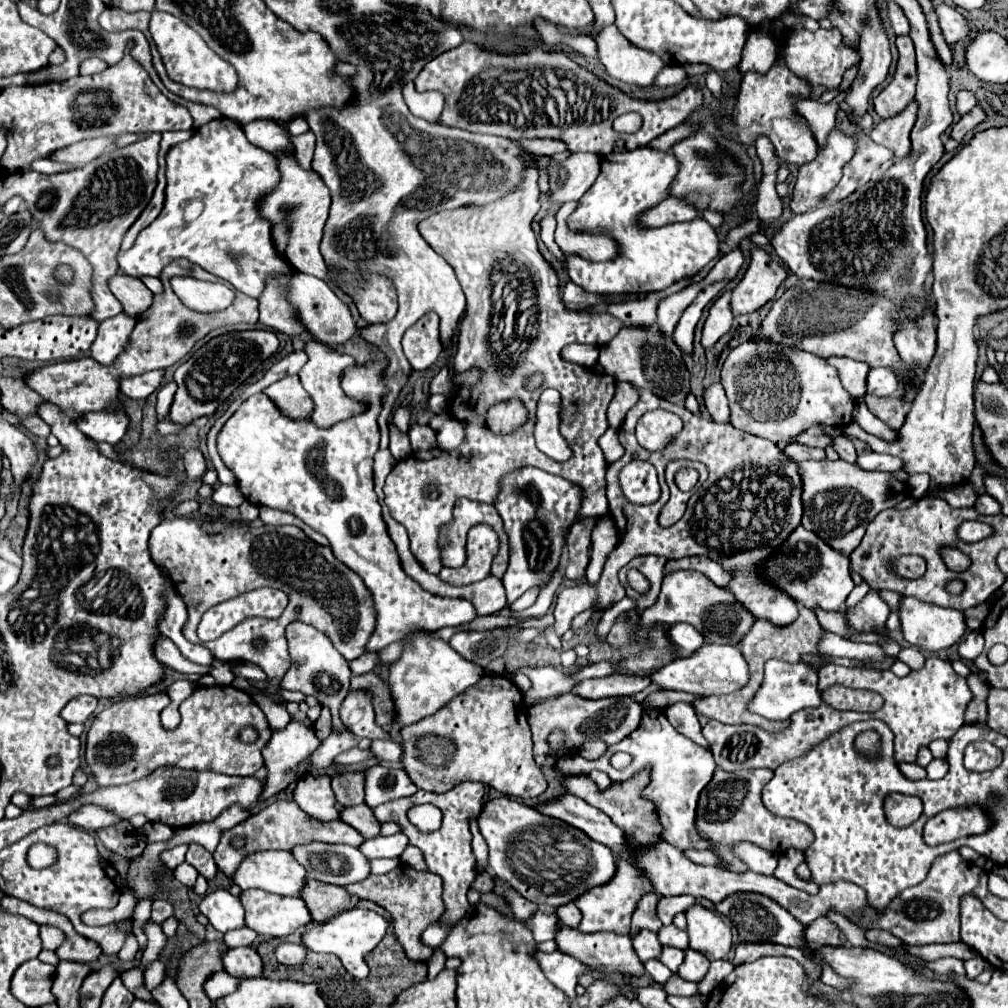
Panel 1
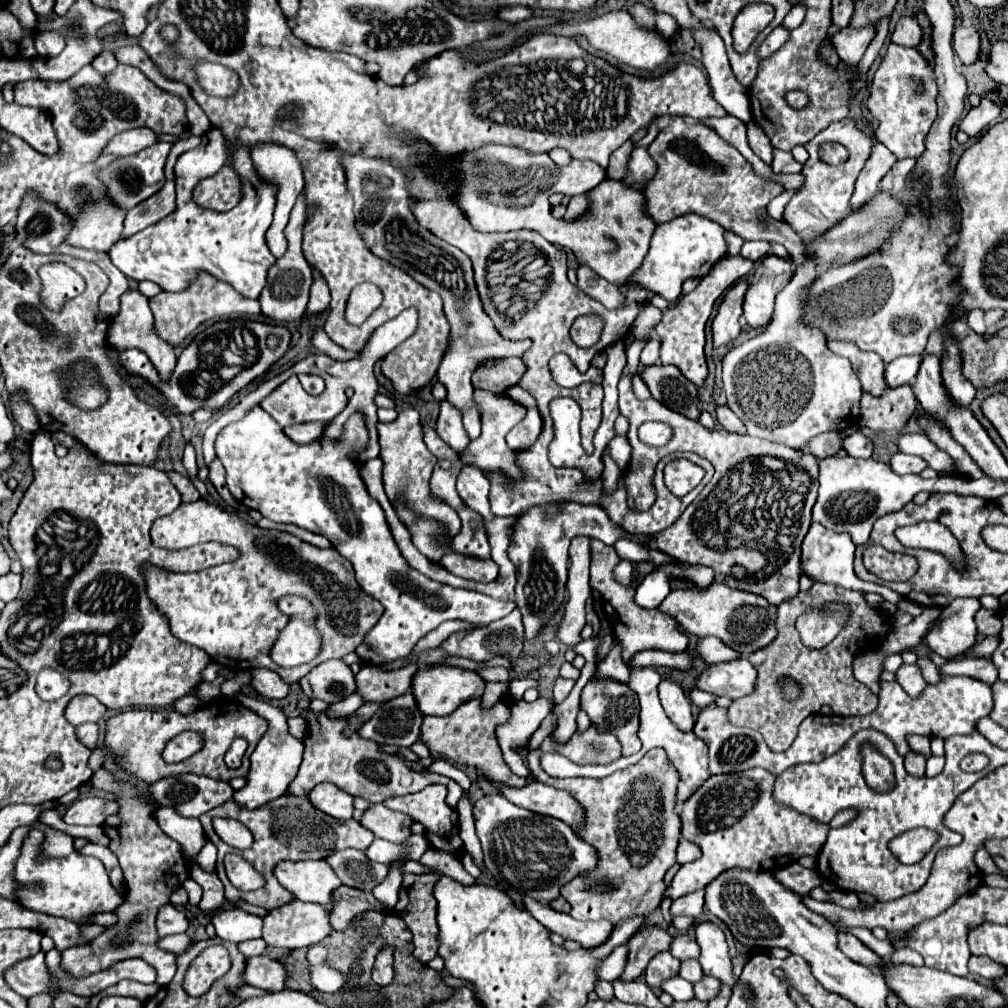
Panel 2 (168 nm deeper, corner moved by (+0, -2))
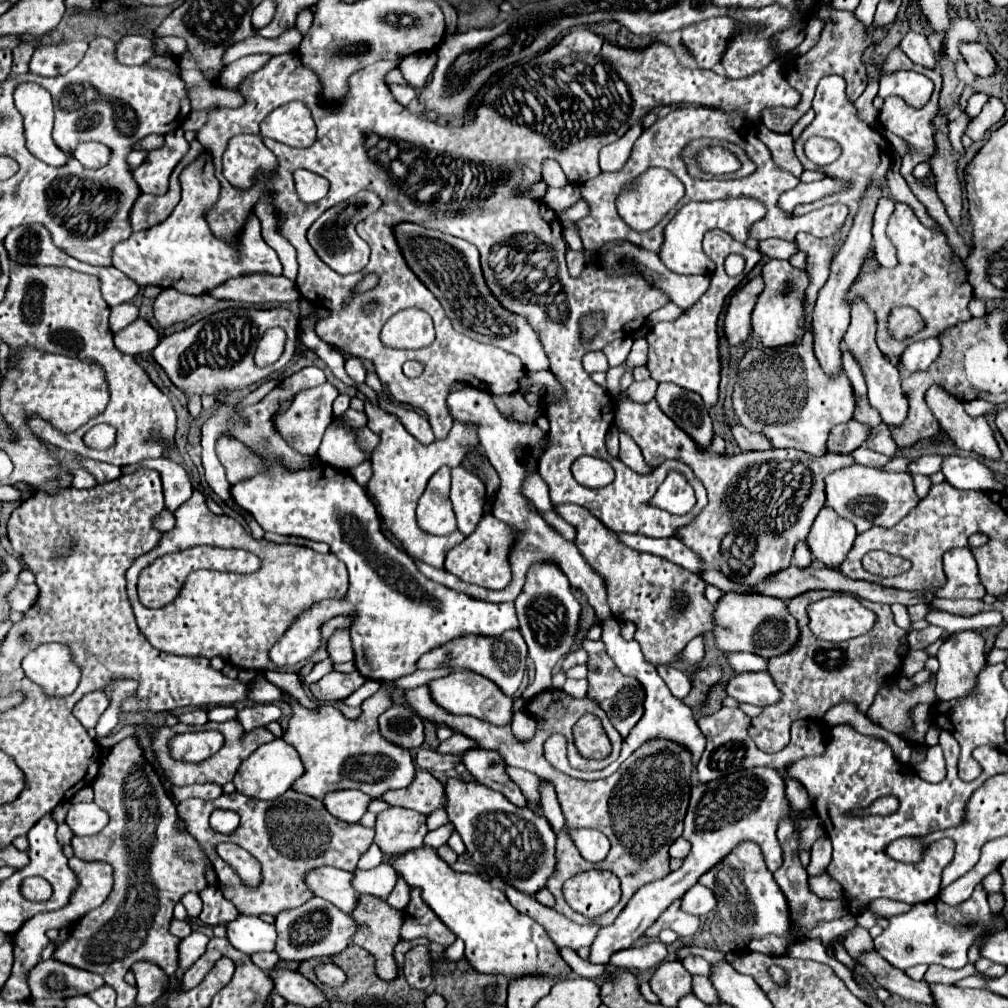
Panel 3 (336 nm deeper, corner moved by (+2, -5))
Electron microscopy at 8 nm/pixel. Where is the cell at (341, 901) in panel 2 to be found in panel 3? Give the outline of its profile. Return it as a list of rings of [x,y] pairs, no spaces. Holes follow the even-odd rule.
[[[360,896],[358,900],[358,906],[356,910],[352,912],[352,916],[356,918],[358,922],[358,932],[356,936],[352,938],[354,944],[362,946],[364,950],[372,952],[376,956],[376,974],[384,980],[392,980],[396,976],[396,962],[392,958],[392,950],[396,946],[396,942],[400,940],[398,932],[400,932],[400,926],[402,926],[402,912],[394,910],[386,900],[382,898],[376,898],[376,896]]]

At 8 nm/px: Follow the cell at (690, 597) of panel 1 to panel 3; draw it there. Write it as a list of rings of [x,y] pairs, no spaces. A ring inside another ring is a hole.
[[[728,592],[720,598],[714,618],[714,636],[720,650],[724,652],[752,652],[768,660],[772,656],[782,656],[784,652],[790,652],[790,648],[794,648],[796,640],[800,638],[796,618],[788,612],[786,604],[778,598],[762,594]]]

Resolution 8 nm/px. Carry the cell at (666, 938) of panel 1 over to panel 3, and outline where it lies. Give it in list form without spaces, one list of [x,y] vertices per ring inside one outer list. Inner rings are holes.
[[[688,956],[688,958],[682,960],[682,964],[692,976],[706,976],[706,978],[710,978],[710,972],[712,972],[710,964],[702,956]]]

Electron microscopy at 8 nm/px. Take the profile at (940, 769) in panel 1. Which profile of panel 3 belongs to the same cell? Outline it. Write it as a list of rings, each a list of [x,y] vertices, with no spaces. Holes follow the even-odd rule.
[[[934,746],[934,748],[928,748],[926,750],[926,756],[920,764],[914,766],[916,774],[920,770],[920,778],[926,780],[926,782],[940,782],[944,780],[946,776],[946,762],[944,762],[944,756],[942,756],[942,748],[940,746]]]

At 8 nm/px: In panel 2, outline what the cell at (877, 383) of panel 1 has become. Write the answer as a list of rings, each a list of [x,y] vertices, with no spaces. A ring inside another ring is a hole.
[[[904,355],[904,357],[898,357],[892,363],[888,363],[886,365],[886,373],[884,373],[886,387],[888,389],[894,389],[898,385],[910,383],[916,377],[916,373],[918,373],[920,359],[922,359],[920,355],[912,355],[912,357],[906,357]]]

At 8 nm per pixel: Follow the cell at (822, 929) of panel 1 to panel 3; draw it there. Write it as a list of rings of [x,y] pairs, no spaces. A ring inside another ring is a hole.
[[[866,952],[862,958],[862,964],[868,968],[868,972],[876,978],[876,982],[886,988],[890,994],[898,994],[906,1000],[914,1000],[914,1002],[922,1002],[928,1006],[936,1006],[936,1002],[932,1000],[932,992],[930,986],[920,980],[912,980],[908,978],[902,970],[892,968],[886,960],[882,960],[882,956],[878,956],[876,952]]]

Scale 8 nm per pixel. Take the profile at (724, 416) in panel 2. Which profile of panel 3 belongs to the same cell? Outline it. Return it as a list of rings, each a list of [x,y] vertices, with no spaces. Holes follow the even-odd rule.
[[[734,426],[732,428],[732,436],[734,436],[734,440],[738,442],[738,446],[742,450],[772,450],[774,448],[764,434],[748,432],[742,426]]]

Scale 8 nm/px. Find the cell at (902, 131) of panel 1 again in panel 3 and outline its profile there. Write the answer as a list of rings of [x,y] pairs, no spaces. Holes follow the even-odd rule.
[[[870,186],[866,192],[866,198],[860,204],[860,212],[854,216],[854,228],[850,230],[846,242],[842,244],[840,252],[836,254],[834,262],[832,262],[832,272],[828,282],[822,286],[822,290],[818,292],[818,300],[814,306],[814,318],[812,318],[812,326],[814,326],[814,352],[816,352],[816,360],[820,362],[822,372],[828,376],[838,376],[842,370],[842,362],[840,362],[840,340],[848,328],[848,312],[850,312],[850,304],[848,304],[848,290],[852,286],[852,282],[856,280],[860,266],[872,246],[872,216],[878,204],[878,198],[882,196],[880,188]]]

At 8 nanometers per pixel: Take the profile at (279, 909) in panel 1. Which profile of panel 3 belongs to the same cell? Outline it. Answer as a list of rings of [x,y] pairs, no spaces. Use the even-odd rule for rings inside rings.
[[[314,896],[300,908],[280,912],[276,916],[276,930],[278,930],[276,942],[278,956],[286,962],[304,962],[310,958],[336,956],[342,950],[346,950],[350,946],[350,938],[358,930],[358,924],[350,914],[342,912],[334,904],[328,904],[328,900]]]

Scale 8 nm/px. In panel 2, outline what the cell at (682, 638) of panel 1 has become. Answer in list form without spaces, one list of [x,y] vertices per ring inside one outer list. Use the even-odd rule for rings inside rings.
[[[700,637],[698,645],[696,645],[696,653],[704,659],[704,663],[714,665],[714,663],[722,663],[722,661],[732,661],[738,657],[738,653],[734,649],[730,649],[728,645],[724,645],[722,641],[718,641],[716,637]]]

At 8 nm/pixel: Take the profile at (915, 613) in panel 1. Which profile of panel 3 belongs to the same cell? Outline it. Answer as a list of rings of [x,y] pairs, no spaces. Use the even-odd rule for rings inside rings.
[[[972,630],[952,633],[944,640],[936,658],[940,665],[939,671],[936,673],[936,701],[950,701],[960,698],[960,696],[968,696],[976,690],[978,674],[986,666],[984,638]]]

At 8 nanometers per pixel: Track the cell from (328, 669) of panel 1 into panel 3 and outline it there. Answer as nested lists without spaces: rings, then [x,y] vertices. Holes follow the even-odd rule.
[[[330,672],[326,674],[322,680],[318,680],[316,684],[310,686],[310,692],[318,698],[318,700],[328,700],[328,702],[336,702],[336,700],[344,700],[348,698],[352,692],[356,692],[362,684],[366,682],[364,676],[360,676],[360,672],[350,672],[350,674],[342,674],[342,672]]]

